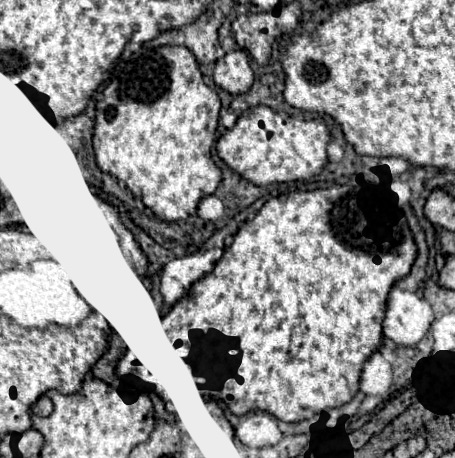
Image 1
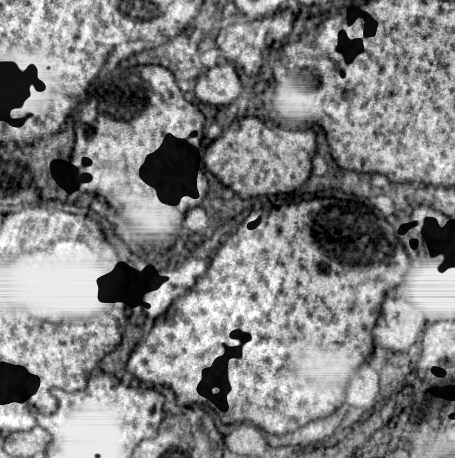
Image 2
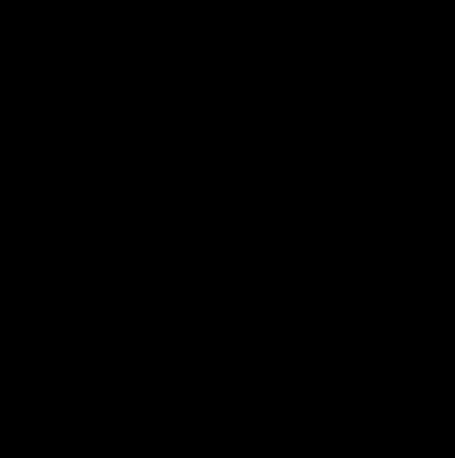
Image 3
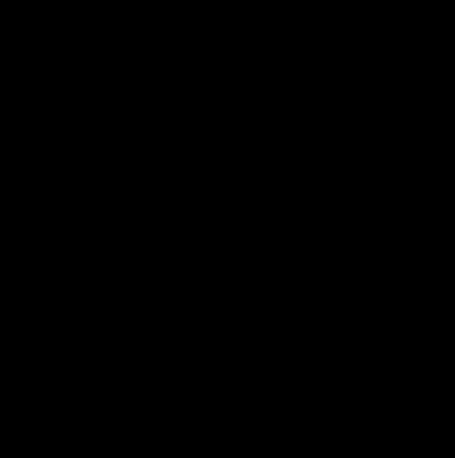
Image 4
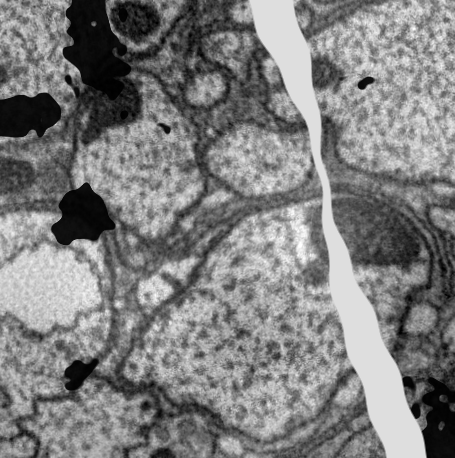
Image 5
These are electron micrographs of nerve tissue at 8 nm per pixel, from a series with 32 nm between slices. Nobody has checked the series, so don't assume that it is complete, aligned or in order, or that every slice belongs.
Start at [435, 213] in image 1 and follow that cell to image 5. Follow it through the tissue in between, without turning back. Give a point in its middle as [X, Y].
[446, 219]

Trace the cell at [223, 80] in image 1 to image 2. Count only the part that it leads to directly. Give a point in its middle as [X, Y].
[221, 85]

